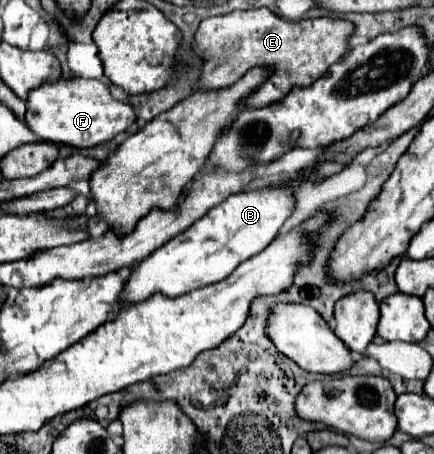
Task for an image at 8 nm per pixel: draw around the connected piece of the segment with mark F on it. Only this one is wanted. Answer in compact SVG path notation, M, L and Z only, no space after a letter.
M57 80L53 84L43 84L29 94L27 100L27 126L43 142L69 144L75 148L91 148L113 140L117 134L125 132L135 122L135 110L111 96L109 88L101 80Z

